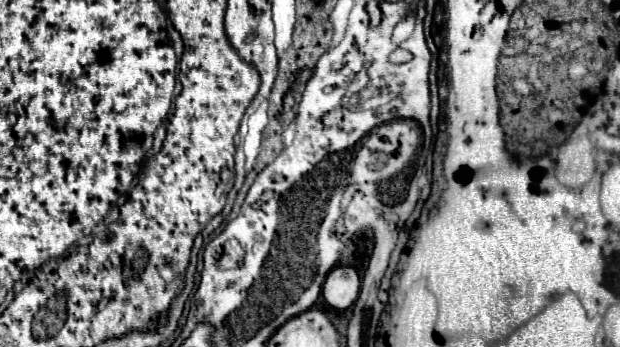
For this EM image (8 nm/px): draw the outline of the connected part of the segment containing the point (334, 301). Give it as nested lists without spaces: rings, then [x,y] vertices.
[[[334,267],[324,283],[324,299],[334,309],[348,309],[360,291],[358,273],[352,267]]]

